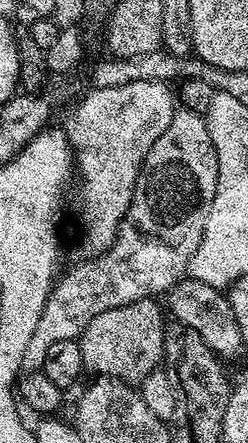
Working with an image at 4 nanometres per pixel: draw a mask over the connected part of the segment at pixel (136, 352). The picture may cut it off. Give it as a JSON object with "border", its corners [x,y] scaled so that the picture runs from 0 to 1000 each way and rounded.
{"border":[[[577,670],[508,684],[472,698],[411,702],[363,720],[363,729],[315,767],[331,783],[343,835],[371,847],[431,847],[476,860],[560,865],[665,813],[657,725],[665,700],[645,700],[641,677]]]}

